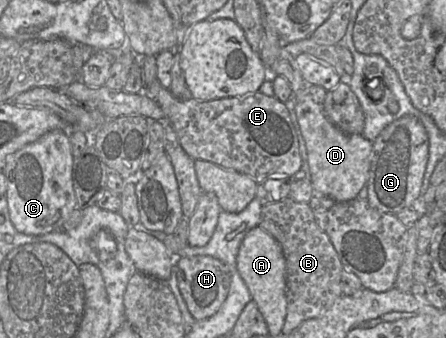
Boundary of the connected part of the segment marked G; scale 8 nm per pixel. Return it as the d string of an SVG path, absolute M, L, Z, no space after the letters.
M405 115L386 126L372 144L367 201L384 213L397 214L413 203L419 203L423 177L429 157L429 139L423 124Z

